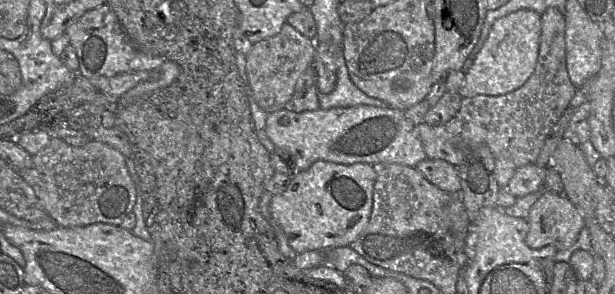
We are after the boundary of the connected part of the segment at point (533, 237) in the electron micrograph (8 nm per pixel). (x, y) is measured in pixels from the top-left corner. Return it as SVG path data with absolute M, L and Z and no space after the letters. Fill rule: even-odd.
M544 189L532 205L526 219L529 232L526 244L533 249L552 245L558 251L571 247L585 227L585 221L577 208L564 194Z

